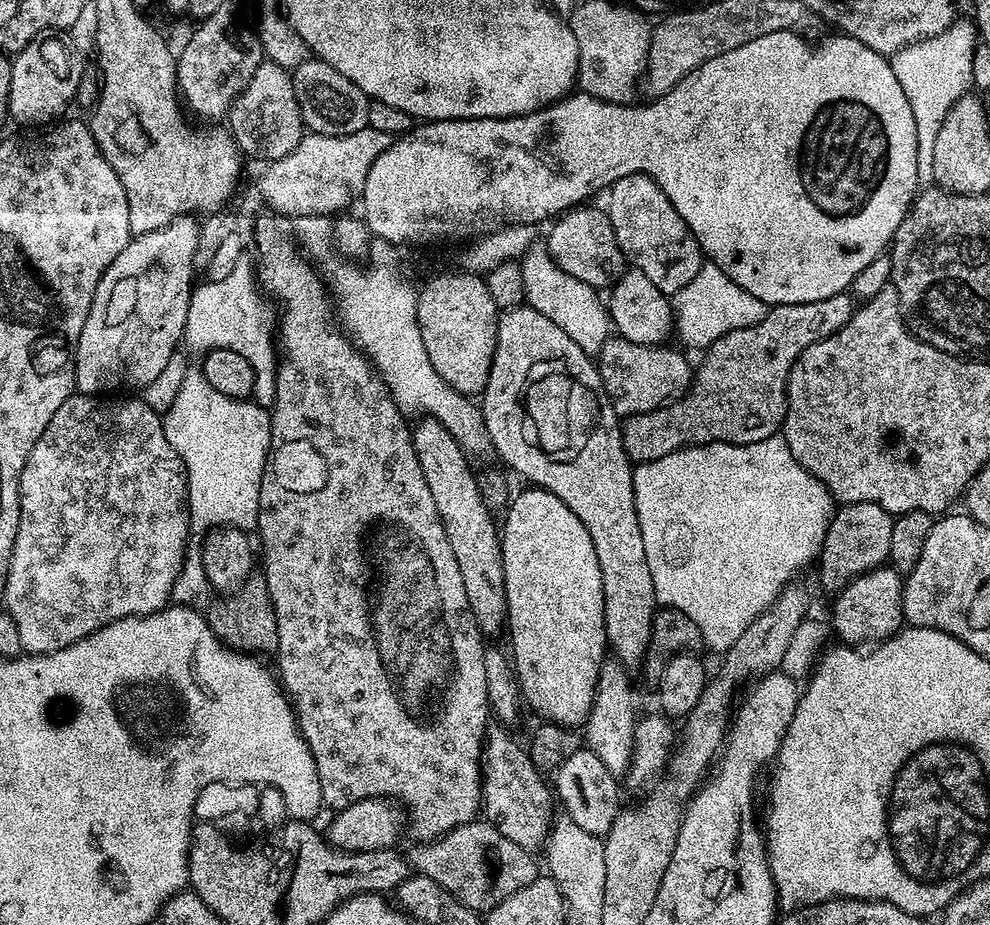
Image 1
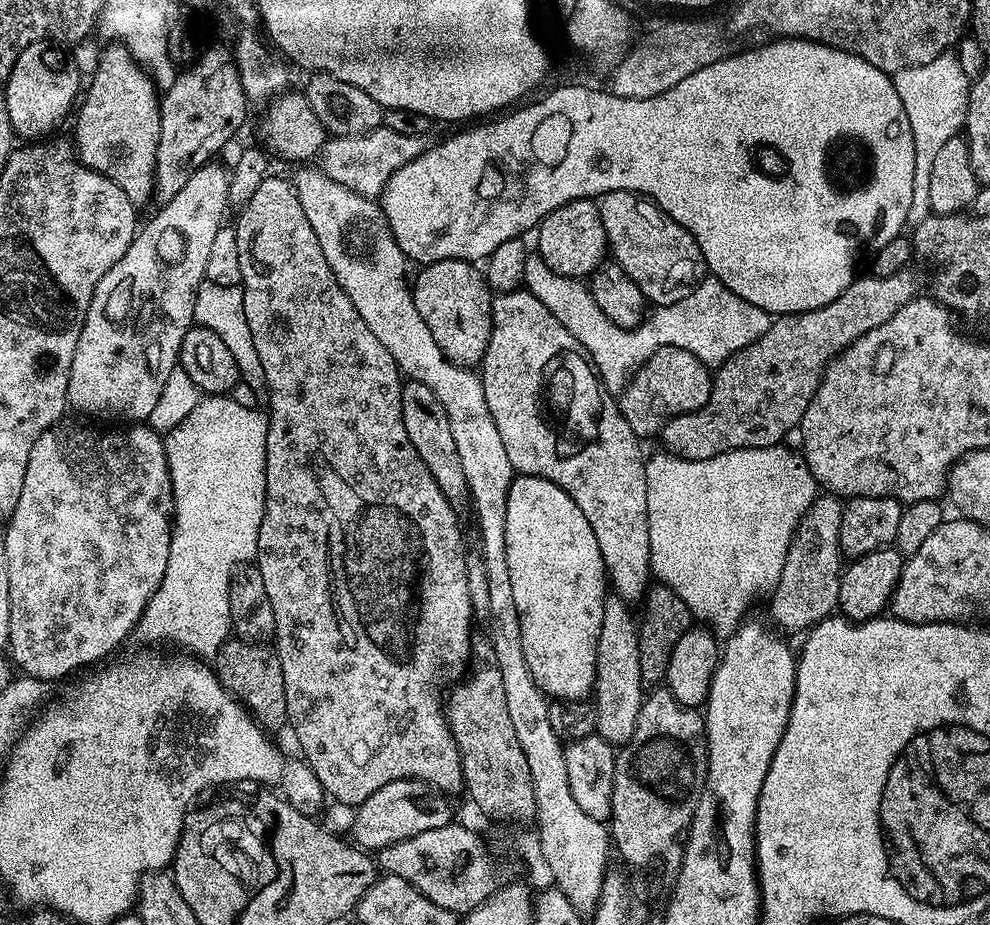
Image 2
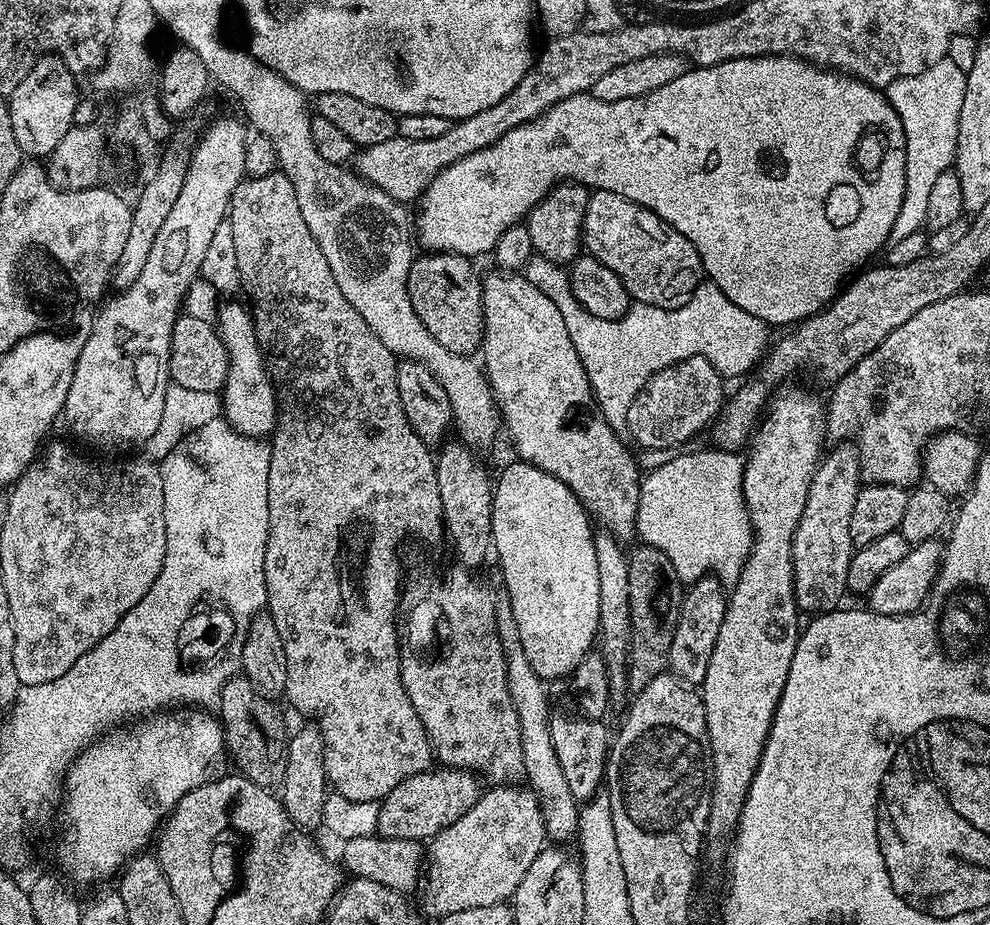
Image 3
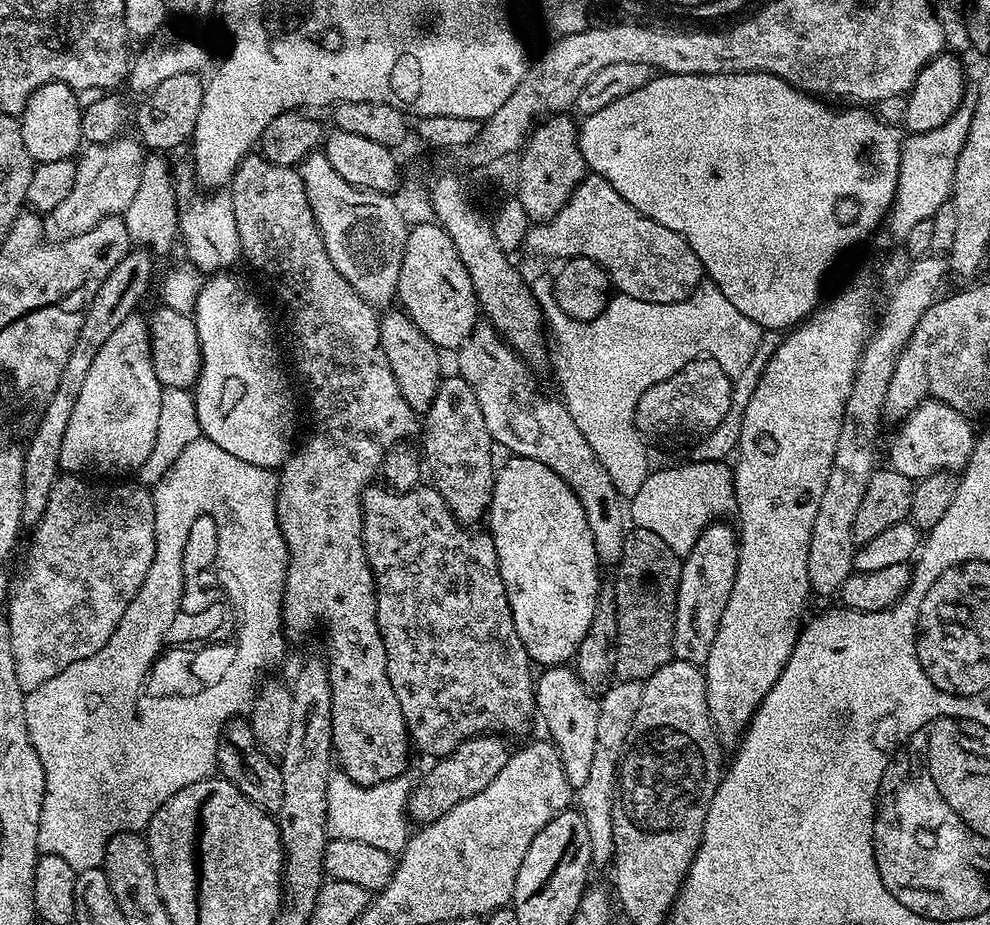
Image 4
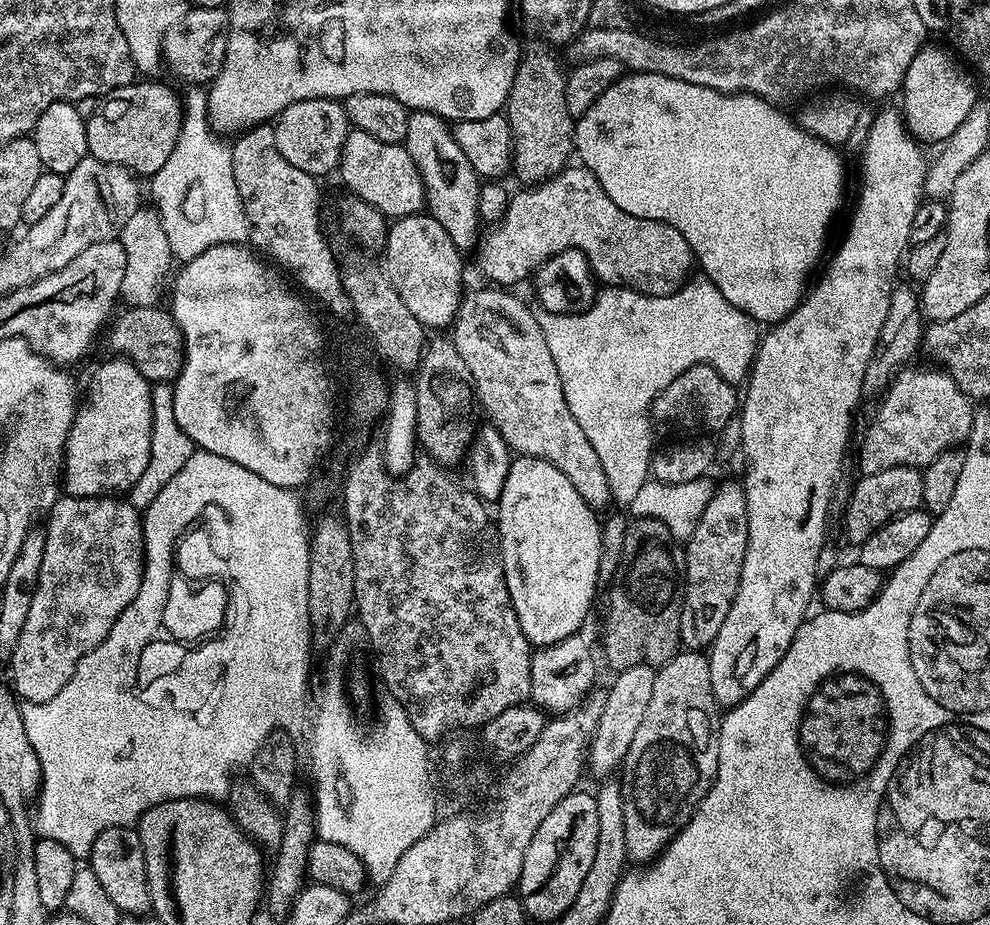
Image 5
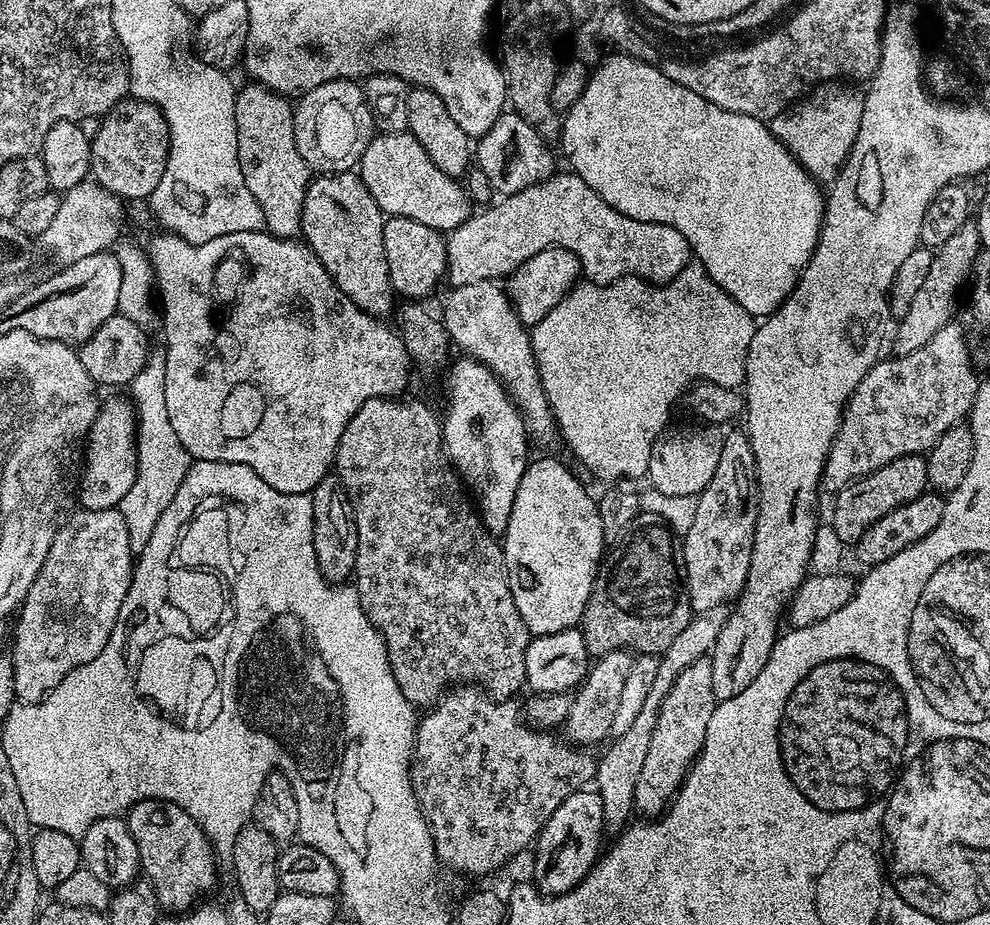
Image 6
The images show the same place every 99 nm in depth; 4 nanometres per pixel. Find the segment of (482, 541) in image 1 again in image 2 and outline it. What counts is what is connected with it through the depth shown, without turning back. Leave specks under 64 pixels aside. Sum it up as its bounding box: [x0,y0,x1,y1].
[401,380,468,506]

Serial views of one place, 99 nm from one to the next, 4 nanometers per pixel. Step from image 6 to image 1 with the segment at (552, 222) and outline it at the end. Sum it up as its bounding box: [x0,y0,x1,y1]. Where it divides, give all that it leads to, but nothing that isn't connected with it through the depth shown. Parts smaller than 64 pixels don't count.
[606,172,702,296]

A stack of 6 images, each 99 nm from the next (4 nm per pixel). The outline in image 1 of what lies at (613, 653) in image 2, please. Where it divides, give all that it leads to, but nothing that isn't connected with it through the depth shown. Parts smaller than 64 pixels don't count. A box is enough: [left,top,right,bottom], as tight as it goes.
[582,658,636,778]

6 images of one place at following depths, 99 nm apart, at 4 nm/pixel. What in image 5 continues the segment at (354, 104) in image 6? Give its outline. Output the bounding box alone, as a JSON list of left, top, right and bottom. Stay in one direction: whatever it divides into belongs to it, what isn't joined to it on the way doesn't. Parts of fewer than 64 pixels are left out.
[274,98,350,178]

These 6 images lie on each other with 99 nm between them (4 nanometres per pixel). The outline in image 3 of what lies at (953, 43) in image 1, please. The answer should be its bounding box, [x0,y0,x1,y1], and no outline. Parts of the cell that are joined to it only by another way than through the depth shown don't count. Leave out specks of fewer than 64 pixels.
[887,58,968,244]

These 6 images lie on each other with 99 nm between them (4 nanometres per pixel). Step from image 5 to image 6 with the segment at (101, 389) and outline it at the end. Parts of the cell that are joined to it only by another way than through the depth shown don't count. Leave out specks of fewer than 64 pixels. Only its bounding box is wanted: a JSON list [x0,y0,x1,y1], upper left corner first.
[78,399,136,510]

